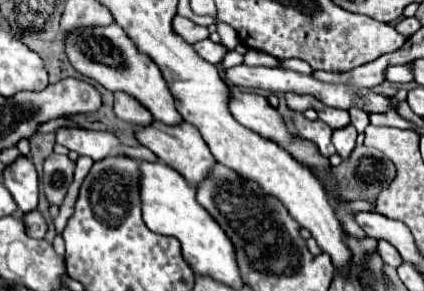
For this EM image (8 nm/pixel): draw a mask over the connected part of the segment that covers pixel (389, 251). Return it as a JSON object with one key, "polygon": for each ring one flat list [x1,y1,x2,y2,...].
{"polygon":[[378,240,378,244,376,244,376,252,380,254,380,258,386,262,386,264,390,264,390,266,394,266,394,268,398,268,400,264,402,264,402,258,400,258,400,252,390,244,390,242,386,242,386,240]]}

